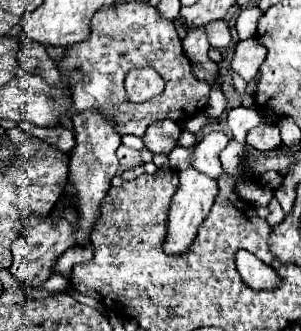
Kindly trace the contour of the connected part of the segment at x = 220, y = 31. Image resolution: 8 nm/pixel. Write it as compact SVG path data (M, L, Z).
M216 20L216 22L206 24L206 34L208 34L208 42L214 48L226 48L230 44L230 40L232 40L230 28L226 26L224 20Z

